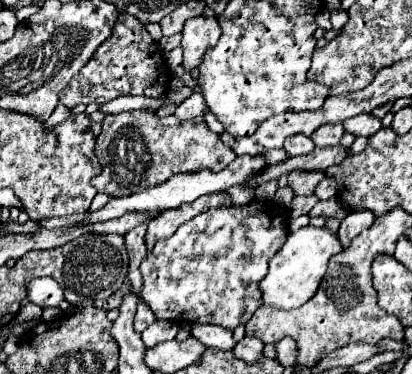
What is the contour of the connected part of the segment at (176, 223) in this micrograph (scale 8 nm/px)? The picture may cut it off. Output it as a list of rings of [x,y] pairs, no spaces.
[[[214,193],[214,195],[202,195],[200,199],[192,201],[192,203],[184,203],[174,211],[164,211],[160,213],[156,219],[152,219],[148,223],[148,231],[146,231],[146,249],[152,251],[152,247],[156,245],[158,239],[168,239],[176,227],[180,227],[184,221],[208,211],[208,209],[216,209],[216,207],[224,207],[230,205],[230,195],[228,193]]]

